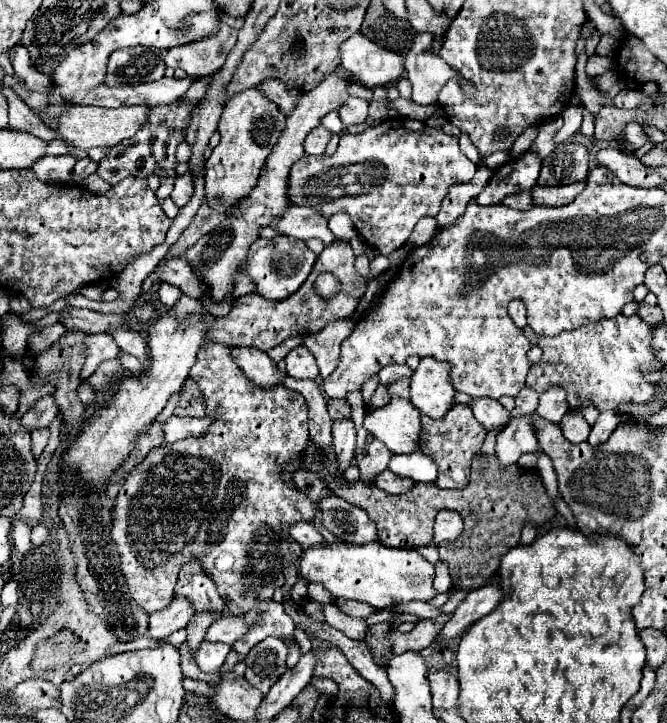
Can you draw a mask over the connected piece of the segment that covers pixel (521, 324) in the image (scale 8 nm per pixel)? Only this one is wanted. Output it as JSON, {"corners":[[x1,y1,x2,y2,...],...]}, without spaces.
{"corners":[[512,301,512,321,516,323,518,329,526,327,526,309,520,301]]}

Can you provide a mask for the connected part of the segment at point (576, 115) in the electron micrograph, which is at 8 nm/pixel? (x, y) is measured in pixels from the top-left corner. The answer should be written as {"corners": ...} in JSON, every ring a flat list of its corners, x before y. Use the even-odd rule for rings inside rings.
{"corners":[[570,105,562,111,562,119,564,119,564,127,556,133,554,141,560,143,560,141,566,141,570,135,578,133,580,125,582,125,582,117,584,117,584,107,582,105]]}

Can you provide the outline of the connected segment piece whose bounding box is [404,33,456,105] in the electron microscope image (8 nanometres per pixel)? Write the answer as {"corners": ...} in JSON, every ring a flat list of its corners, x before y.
{"corners":[[416,33,404,67,412,83,412,99,420,105,434,103,444,83,450,77,456,77,456,71,432,51,432,33]]}

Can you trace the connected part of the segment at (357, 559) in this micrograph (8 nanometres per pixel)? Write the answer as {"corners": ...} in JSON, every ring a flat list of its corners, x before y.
{"corners":[[378,541,368,545,334,543,334,545,306,549,300,559,300,575,306,581,322,583,334,597,362,601,376,609,386,609,392,603,408,603,414,599,430,601,436,595,432,587,432,581,434,581,432,563,428,563,414,549,410,551,394,549]]}

